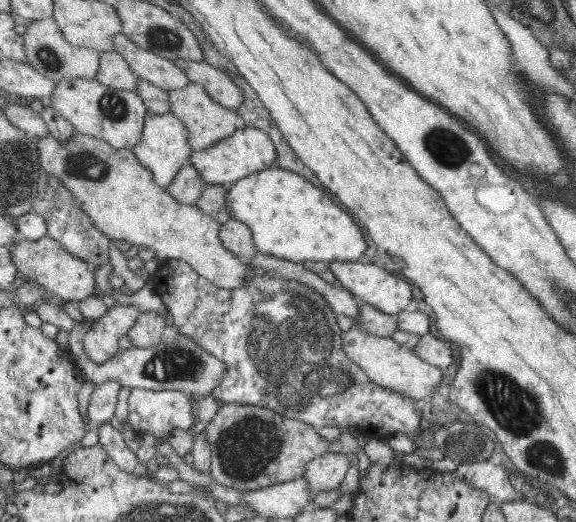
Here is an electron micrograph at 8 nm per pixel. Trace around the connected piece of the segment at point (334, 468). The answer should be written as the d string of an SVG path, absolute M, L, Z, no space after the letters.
M325 452L305 465L303 479L314 495L319 491L338 488L354 461L346 453Z

